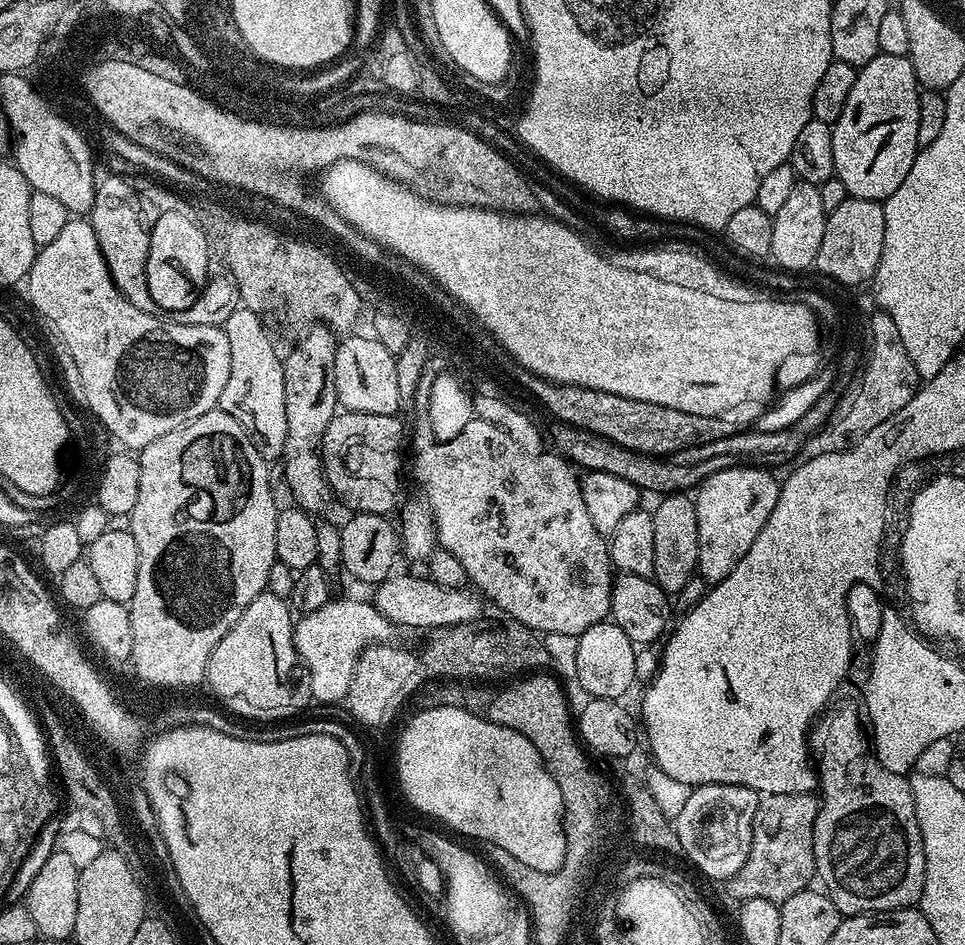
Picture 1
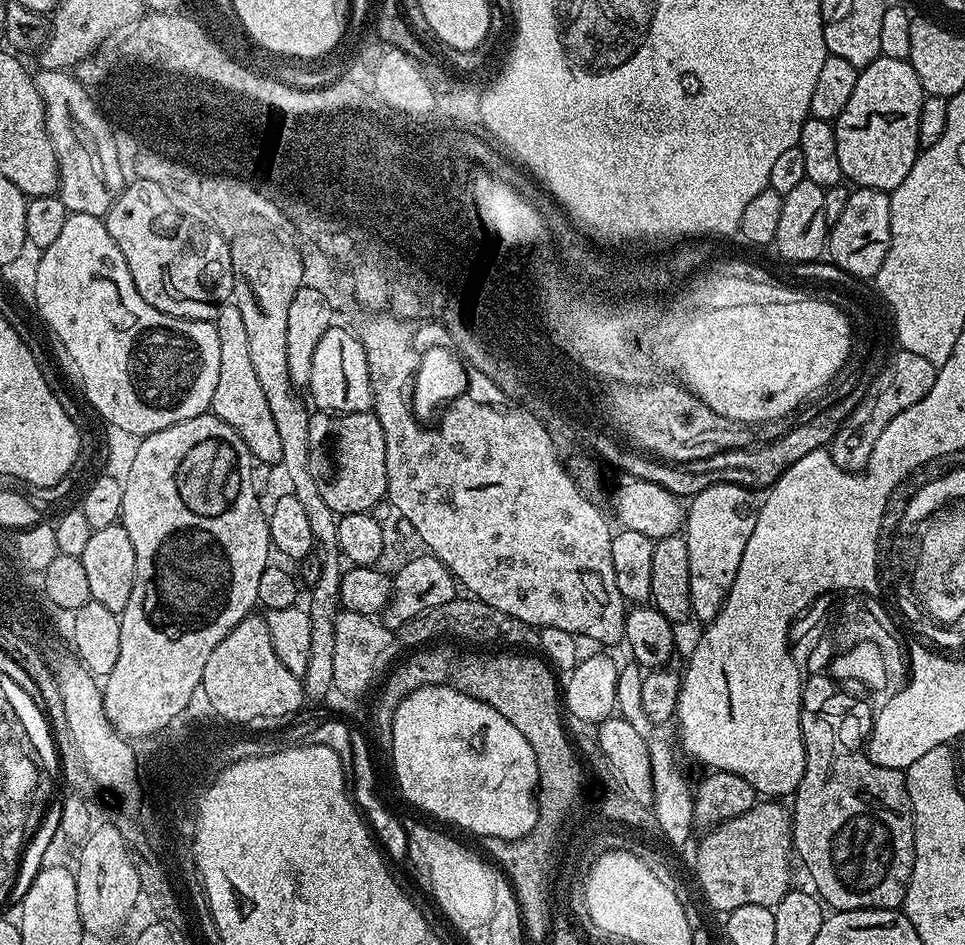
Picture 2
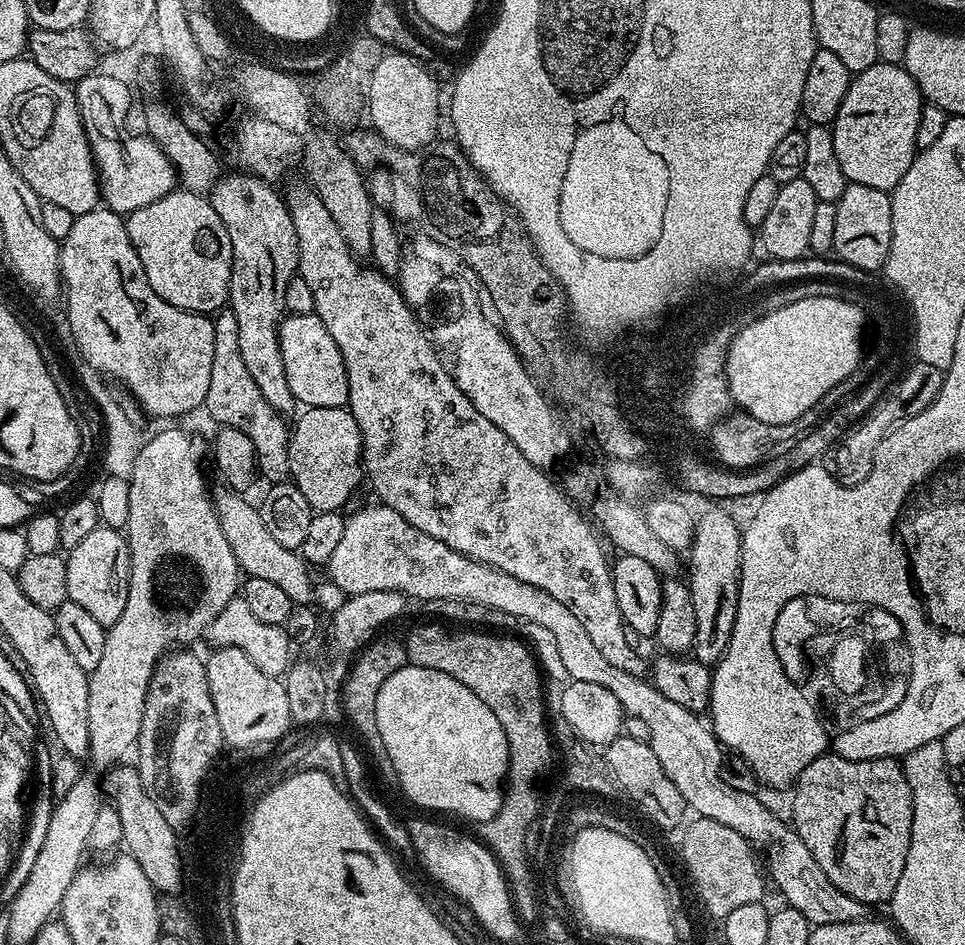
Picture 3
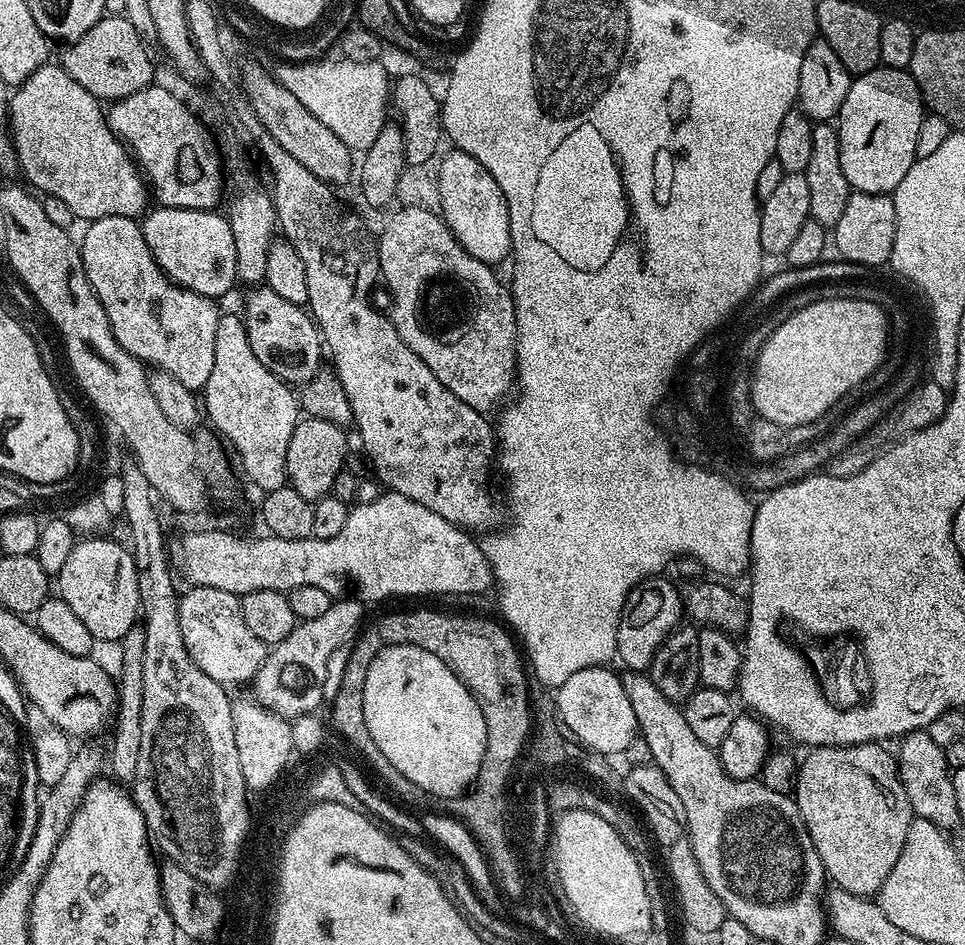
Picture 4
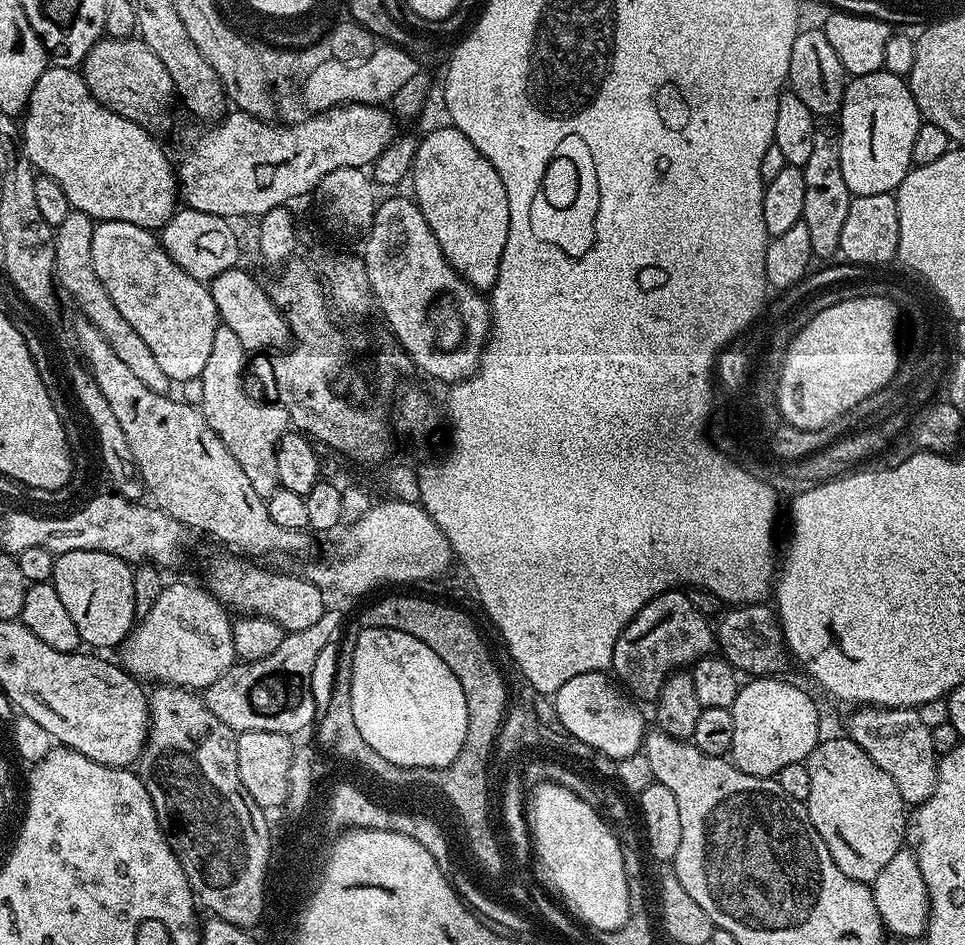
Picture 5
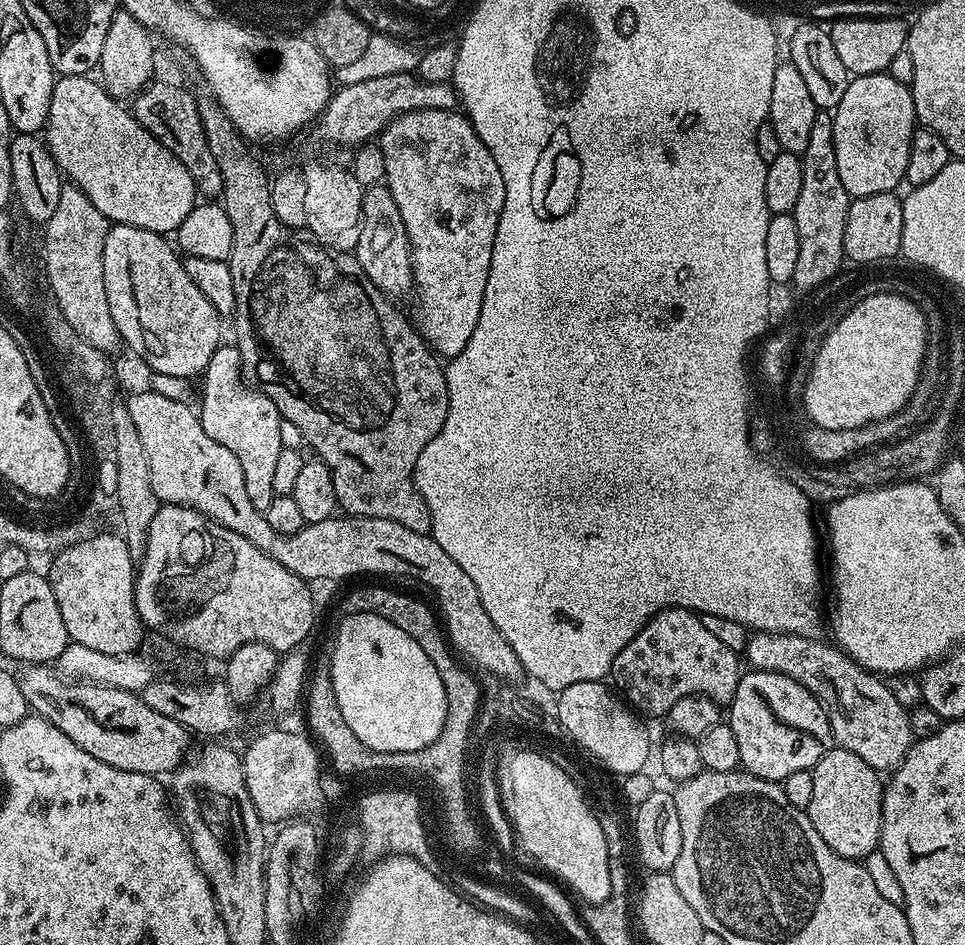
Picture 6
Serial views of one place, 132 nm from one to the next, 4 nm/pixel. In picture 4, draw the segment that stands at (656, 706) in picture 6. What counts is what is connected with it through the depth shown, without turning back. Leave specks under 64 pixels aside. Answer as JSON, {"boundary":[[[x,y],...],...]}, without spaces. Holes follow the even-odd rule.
{"boundary":[[[649,578],[637,586],[628,595],[624,603],[624,613],[620,616],[618,638],[616,639],[616,654],[619,663],[624,663],[625,669],[647,673],[652,667],[652,659],[657,648],[663,644],[675,628],[681,627],[685,619],[684,602],[678,588],[675,588],[664,578]]]}

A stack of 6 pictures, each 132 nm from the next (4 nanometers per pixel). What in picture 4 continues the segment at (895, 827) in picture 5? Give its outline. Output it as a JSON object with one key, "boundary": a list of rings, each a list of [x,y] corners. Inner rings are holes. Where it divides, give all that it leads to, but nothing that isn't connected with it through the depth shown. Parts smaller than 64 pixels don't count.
{"boundary":[[[880,742],[813,748],[794,772],[794,799],[814,842],[814,850],[818,850],[818,858],[822,858],[825,877],[835,887],[865,898],[875,897],[890,870],[894,870],[894,862],[898,862],[898,854],[902,854],[906,842],[906,830],[910,830],[914,818],[897,771],[897,757],[884,748],[887,747]]]}

